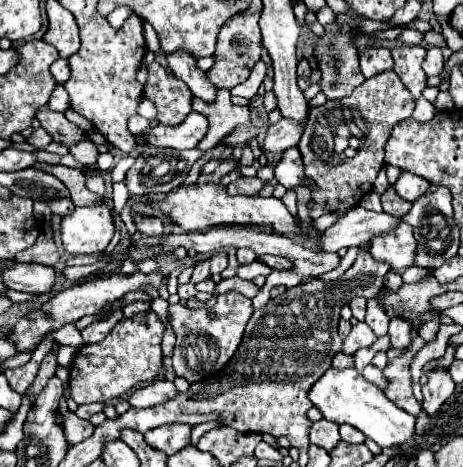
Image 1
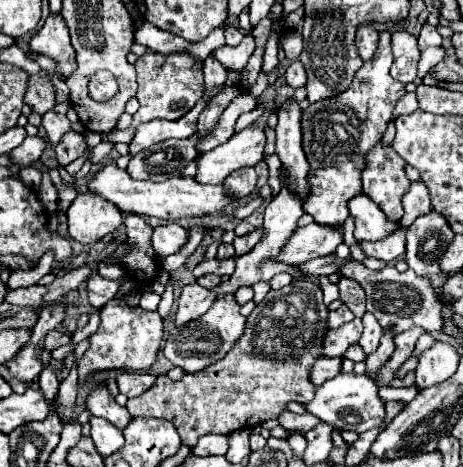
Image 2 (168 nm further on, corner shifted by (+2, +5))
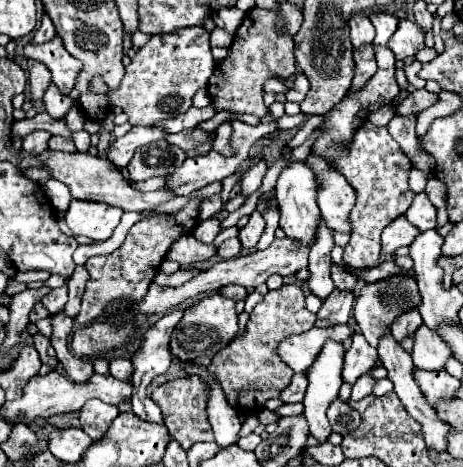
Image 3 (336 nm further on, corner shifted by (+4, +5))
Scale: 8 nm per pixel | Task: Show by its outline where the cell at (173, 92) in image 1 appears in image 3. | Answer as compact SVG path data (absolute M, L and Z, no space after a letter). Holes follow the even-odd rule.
M180 28L172 34L156 34L142 46L126 66L120 88L110 96L114 106L120 106L132 126L154 126L176 118L192 106L192 96L208 86L216 62L210 52L210 32L206 28Z

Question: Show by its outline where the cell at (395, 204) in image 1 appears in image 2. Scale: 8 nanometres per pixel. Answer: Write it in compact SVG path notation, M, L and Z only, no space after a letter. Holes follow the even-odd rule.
M382 140L376 144L376 148L372 148L372 152L384 154L374 156L362 170L362 192L372 198L388 220L398 222L404 214L402 196L410 188L406 160L400 158L392 146L384 146Z

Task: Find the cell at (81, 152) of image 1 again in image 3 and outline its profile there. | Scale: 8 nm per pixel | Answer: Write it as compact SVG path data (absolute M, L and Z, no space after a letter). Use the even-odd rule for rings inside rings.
M52 136L50 138L50 150L56 150L56 152L76 152L76 146L74 146L72 138Z

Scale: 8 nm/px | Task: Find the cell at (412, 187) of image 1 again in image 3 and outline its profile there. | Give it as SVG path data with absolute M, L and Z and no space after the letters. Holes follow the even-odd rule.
M420 192L414 196L412 206L404 214L410 224L414 224L418 230L430 230L436 228L436 208L428 200L426 192Z

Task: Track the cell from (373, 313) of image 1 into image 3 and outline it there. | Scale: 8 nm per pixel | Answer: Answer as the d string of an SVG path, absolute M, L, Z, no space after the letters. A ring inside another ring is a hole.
M362 332L354 334L352 348L344 356L344 372L342 372L344 382L354 384L354 380L358 380L358 376L362 376L362 372L368 372L376 364L376 360L378 360L376 348L372 348L366 342Z

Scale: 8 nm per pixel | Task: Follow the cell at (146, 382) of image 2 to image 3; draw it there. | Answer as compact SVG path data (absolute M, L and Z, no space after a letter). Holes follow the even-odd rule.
M112 358L110 360L110 374L118 380L132 382L132 362L128 358Z

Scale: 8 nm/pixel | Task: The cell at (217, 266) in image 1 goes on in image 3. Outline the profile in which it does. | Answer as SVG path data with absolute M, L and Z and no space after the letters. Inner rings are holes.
M230 238L230 240L222 242L222 246L218 248L218 256L224 258L224 260L234 258L234 256L238 256L240 252L242 252L242 246L238 244L238 238Z

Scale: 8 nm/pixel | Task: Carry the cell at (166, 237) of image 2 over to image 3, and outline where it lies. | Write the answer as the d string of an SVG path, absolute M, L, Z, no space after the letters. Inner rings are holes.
M182 234L178 240L172 242L166 258L178 262L182 268L188 268L196 262L208 260L214 254L216 254L216 248L212 244L204 244L204 242L196 240L192 234Z

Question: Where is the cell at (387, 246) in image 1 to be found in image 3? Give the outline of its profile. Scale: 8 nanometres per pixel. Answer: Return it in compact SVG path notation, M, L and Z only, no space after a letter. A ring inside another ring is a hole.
M308 156L306 164L314 170L318 180L318 206L320 212L336 232L350 234L350 212L356 202L356 192L338 170L328 170L324 160Z

